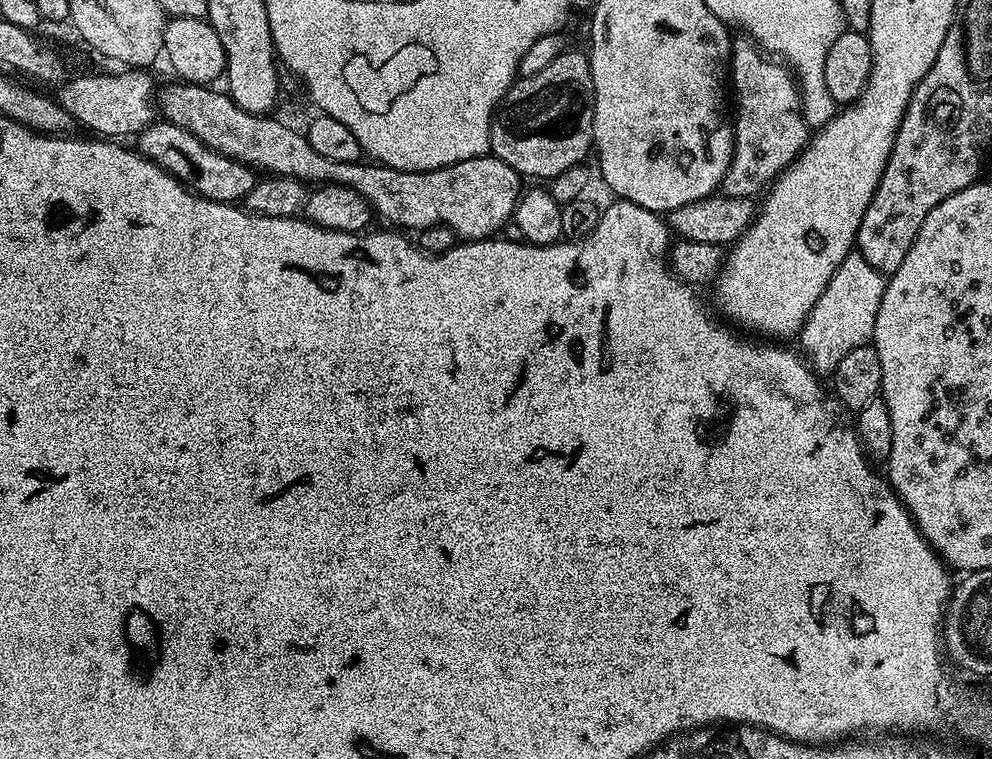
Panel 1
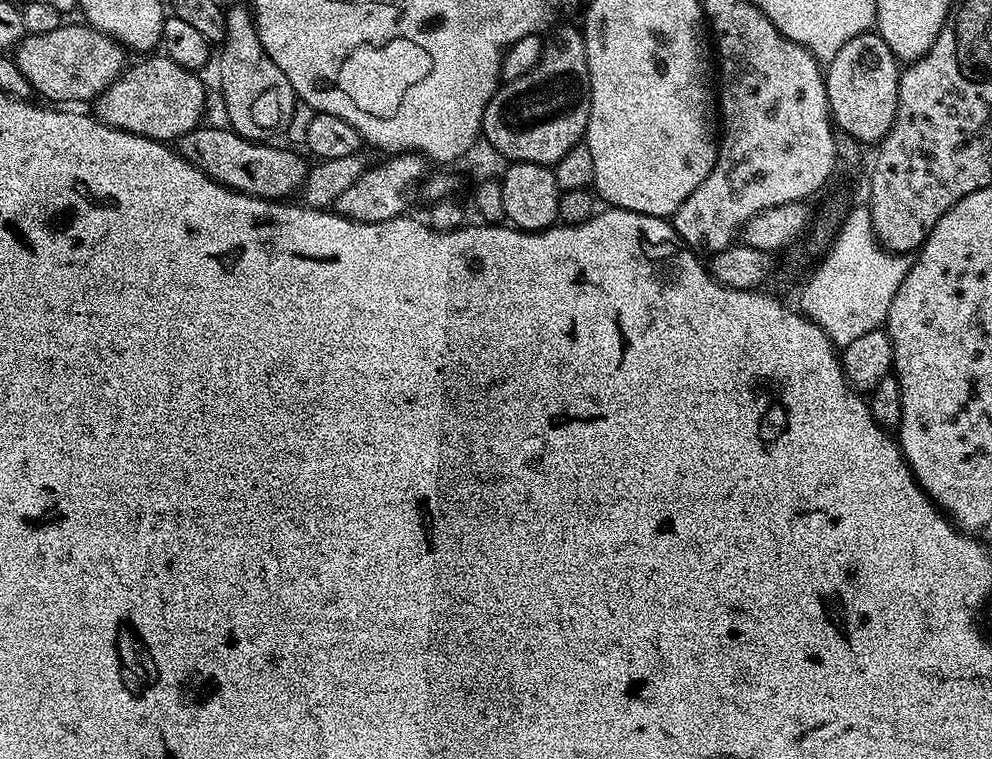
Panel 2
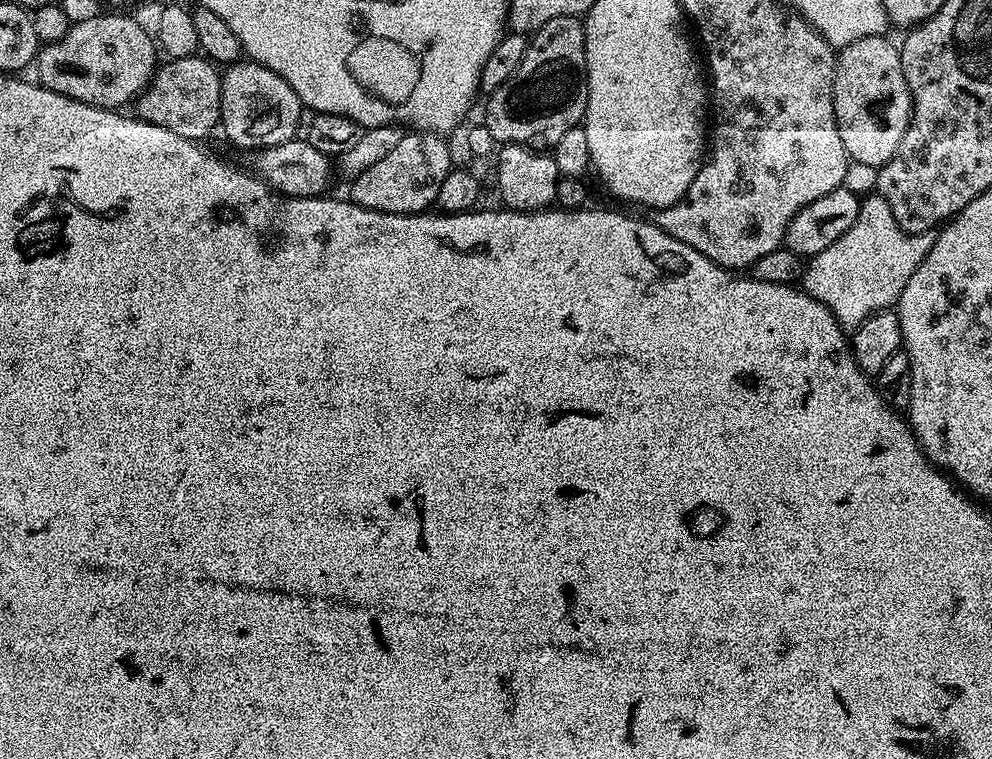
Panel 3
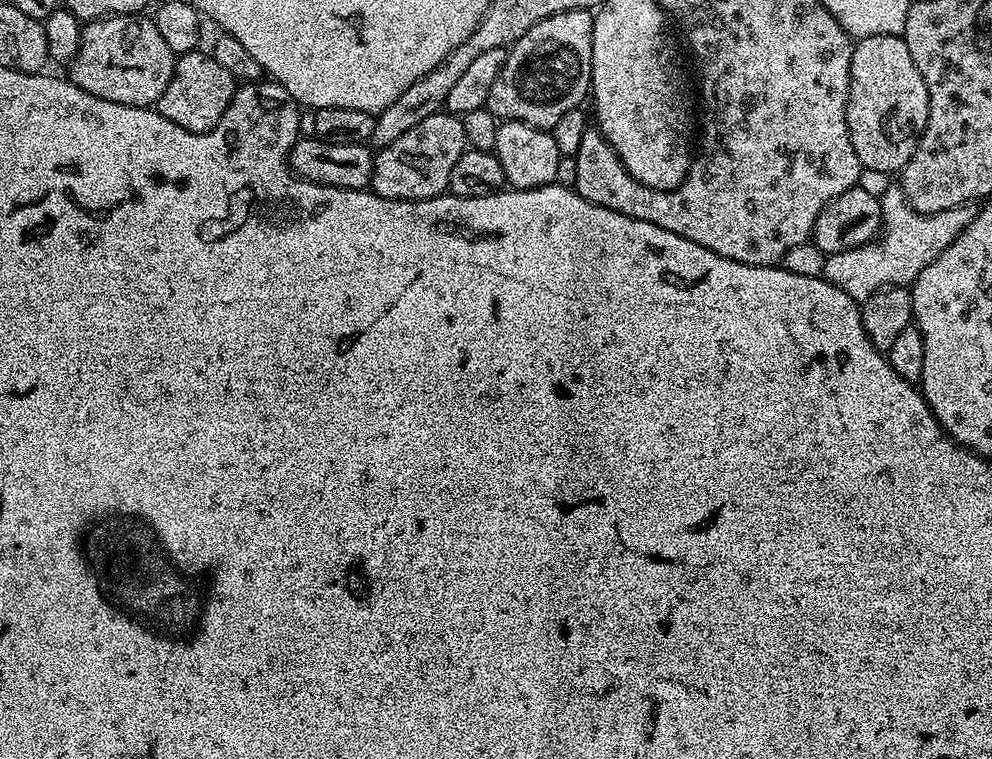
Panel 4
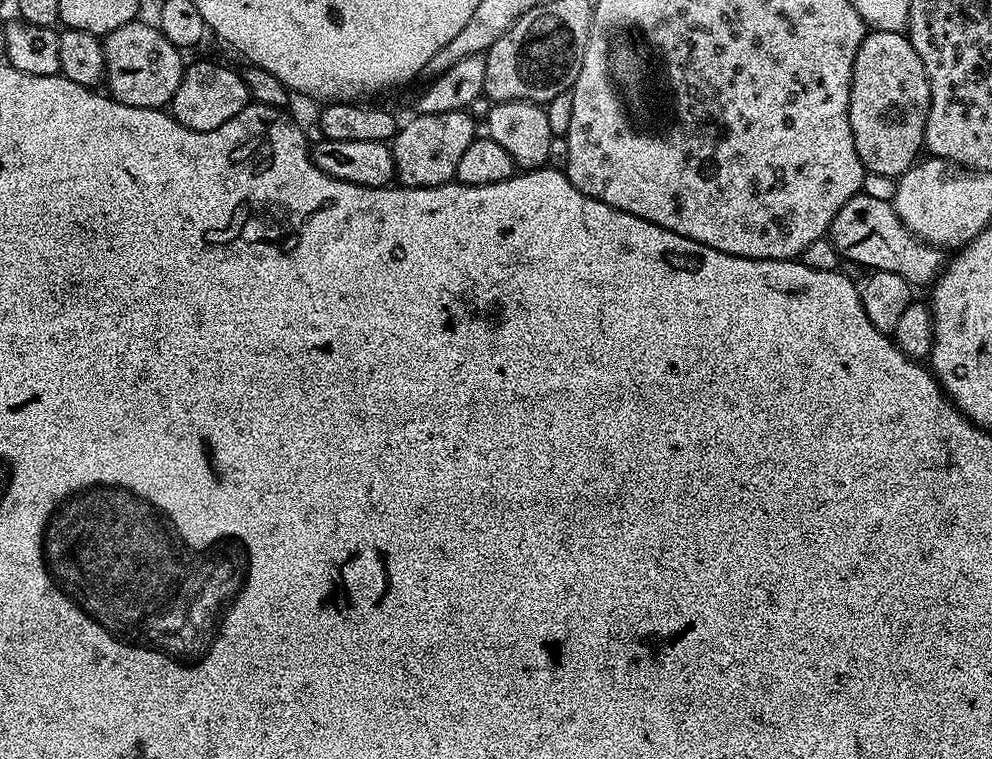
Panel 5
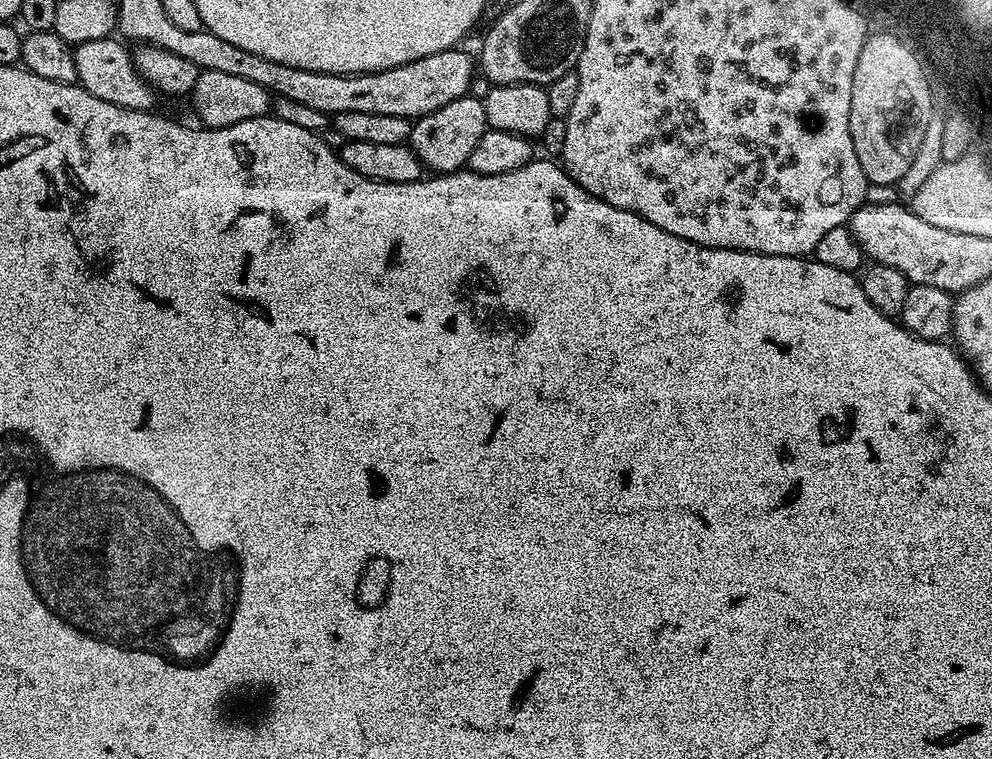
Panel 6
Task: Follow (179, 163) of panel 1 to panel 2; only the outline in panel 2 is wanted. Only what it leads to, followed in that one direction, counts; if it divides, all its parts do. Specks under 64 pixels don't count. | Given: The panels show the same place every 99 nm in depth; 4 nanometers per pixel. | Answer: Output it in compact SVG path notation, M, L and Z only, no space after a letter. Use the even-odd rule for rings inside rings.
M228 126L195 128L176 140L174 147L186 158L186 162L202 170L202 174L206 174L211 180L217 180L222 186L235 192L263 200L283 201L289 197L286 195L290 192L299 193L310 167L309 161L304 161L298 153L291 152L288 148L279 148L276 142L248 140Z

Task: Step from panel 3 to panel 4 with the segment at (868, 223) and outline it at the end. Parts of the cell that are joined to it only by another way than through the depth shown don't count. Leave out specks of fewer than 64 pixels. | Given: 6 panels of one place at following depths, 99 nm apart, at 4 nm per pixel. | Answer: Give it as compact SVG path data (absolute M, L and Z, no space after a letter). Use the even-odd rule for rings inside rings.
M892 182L880 197L880 235L870 244L863 244L854 250L842 250L833 256L824 258L823 279L830 281L838 290L850 294L850 298L863 302L879 288L889 288L892 284L911 286L918 278L921 266L934 262L966 226L976 216L975 207L959 204L950 210L938 210L934 214L916 212L904 196L899 183ZM908 256L917 260L917 264L908 264Z

